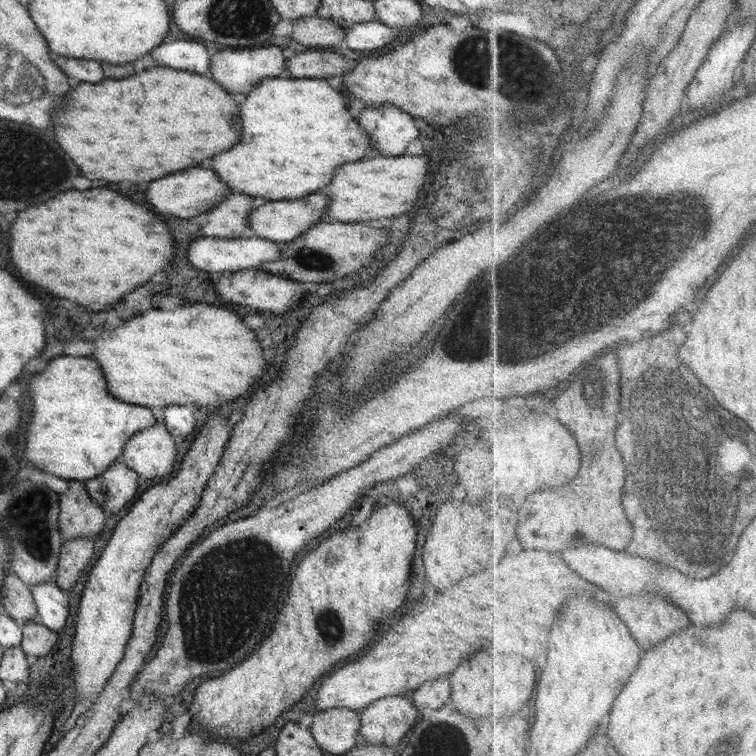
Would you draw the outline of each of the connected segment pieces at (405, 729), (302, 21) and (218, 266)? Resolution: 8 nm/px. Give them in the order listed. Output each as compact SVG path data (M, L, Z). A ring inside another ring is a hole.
M406 695L380 698L359 711L359 743L395 748L416 723L418 710Z
M302 17L292 21L292 40L306 47L336 46L344 41L346 30L331 20L313 17Z
M244 236L236 238L198 238L192 240L186 252L188 262L206 272L240 272L244 269L260 269L264 264L280 258L280 246L276 242L256 236Z

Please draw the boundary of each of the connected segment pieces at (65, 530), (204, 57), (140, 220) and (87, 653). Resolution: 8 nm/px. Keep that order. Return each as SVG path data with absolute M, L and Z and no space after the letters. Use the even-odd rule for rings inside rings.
M69 481L69 487L59 496L58 528L63 539L94 538L102 531L108 512L86 491L83 481Z
M176 40L176 42L164 42L158 44L150 56L156 60L158 66L168 66L174 70L186 70L196 74L208 74L208 62L210 56L206 52L206 46L192 40Z
M92 188L84 192L62 192L44 204L22 210L10 224L8 254L18 276L26 284L98 312L108 304L120 302L128 292L148 282L152 274L166 270L172 260L172 242L174 240L168 232L168 226L154 212L124 198L118 192L110 192L108 188Z
M211 412L210 415L200 428L200 432L196 434L194 442L190 444L176 475L173 478L169 477L167 482L150 485L150 488L142 492L140 498L134 501L128 513L116 524L106 547L89 573L80 604L78 604L76 636L74 636L74 644L72 644L74 648L72 648L71 658L74 669L71 679L78 688L76 702L82 703L82 701L88 700L95 703L98 694L105 688L106 681L110 680L112 673L121 663L133 632L139 586L146 574L146 569L150 566L156 551L178 530L184 521L190 518L194 509L200 505L206 483L212 478L218 463L222 460L224 446L231 434L228 432L228 418L224 418L216 412Z

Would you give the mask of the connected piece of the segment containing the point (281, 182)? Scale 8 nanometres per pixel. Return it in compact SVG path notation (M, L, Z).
M266 77L264 82L246 94L244 102L240 104L240 142L214 156L212 170L234 193L244 193L254 198L261 196L269 201L290 200L321 192L330 183L336 164L340 166L346 162L363 161L360 158L368 157L370 153L378 155L371 146L370 136L360 128L360 124L354 122L348 108L345 94L328 86L325 79Z

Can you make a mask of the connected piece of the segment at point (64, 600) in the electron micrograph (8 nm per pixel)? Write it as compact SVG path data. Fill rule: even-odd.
M52 580L42 582L38 585L32 585L31 593L37 606L37 621L53 632L60 632L68 620L69 592L62 590L60 587L58 587L58 585L56 585L55 581Z

